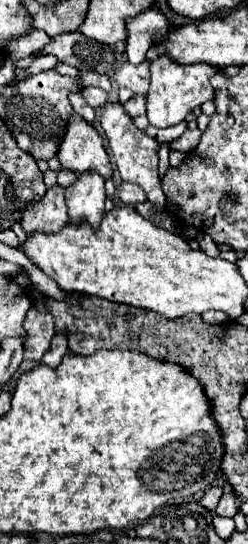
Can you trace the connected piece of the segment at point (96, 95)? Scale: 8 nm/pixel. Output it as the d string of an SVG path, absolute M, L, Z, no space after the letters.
M84 88L82 96L84 96L86 104L92 108L102 108L108 104L108 94L102 88Z

